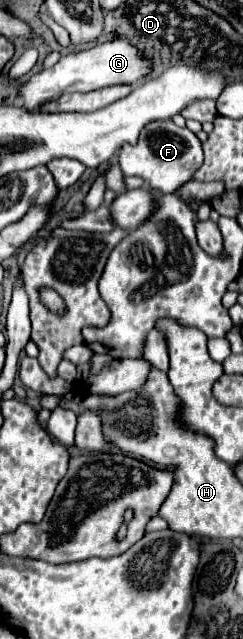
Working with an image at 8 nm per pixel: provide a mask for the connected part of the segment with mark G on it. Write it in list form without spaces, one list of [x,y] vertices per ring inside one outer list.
[[[113,40],[81,52],[61,56],[61,60],[53,68],[37,72],[35,76],[29,78],[29,82],[21,86],[21,98],[25,100],[25,106],[31,112],[37,112],[41,104],[49,100],[57,100],[67,92],[91,92],[115,84],[133,86],[135,82],[143,80],[147,74],[151,74],[151,60],[141,50],[133,48],[127,40]]]

